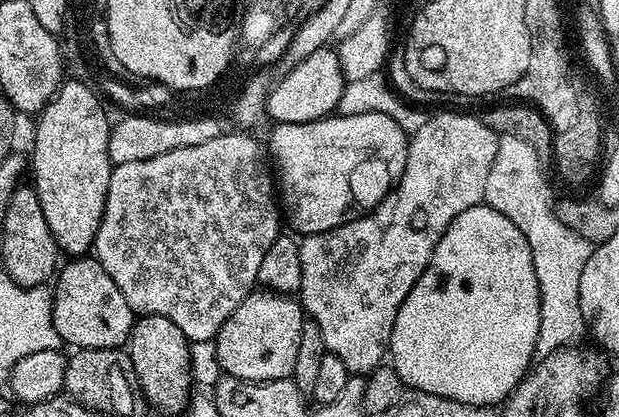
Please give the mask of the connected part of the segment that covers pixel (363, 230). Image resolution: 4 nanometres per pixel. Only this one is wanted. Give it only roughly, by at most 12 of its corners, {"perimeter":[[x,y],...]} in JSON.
{"perimeter":[[432,114],[377,206],[302,236],[306,318],[352,375],[445,229],[483,203],[500,136]]}

